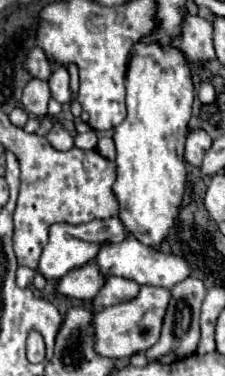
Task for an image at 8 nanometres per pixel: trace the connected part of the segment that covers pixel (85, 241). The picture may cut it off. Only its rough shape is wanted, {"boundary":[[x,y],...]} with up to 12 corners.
{"boundary":[[118,217],[54,223],[38,271],[60,279],[126,237]]}

